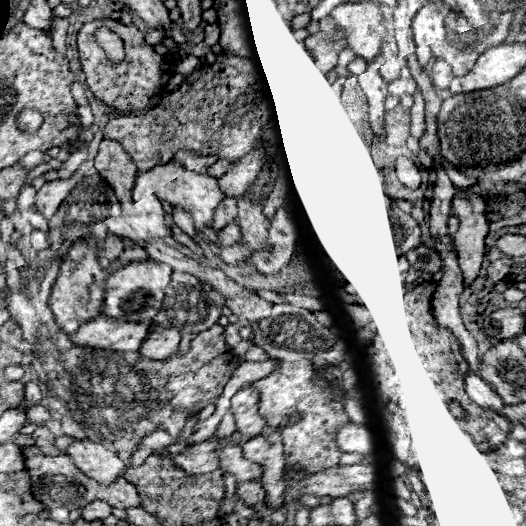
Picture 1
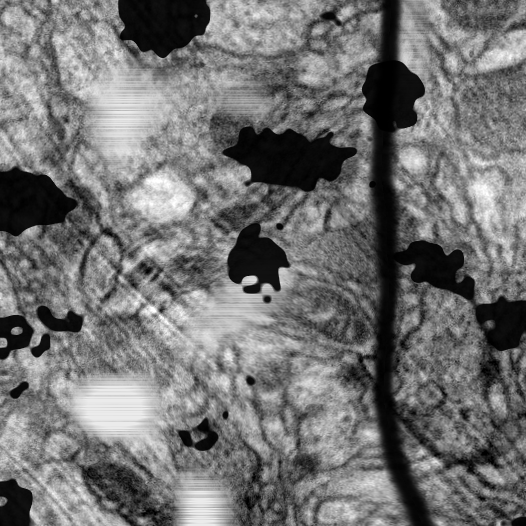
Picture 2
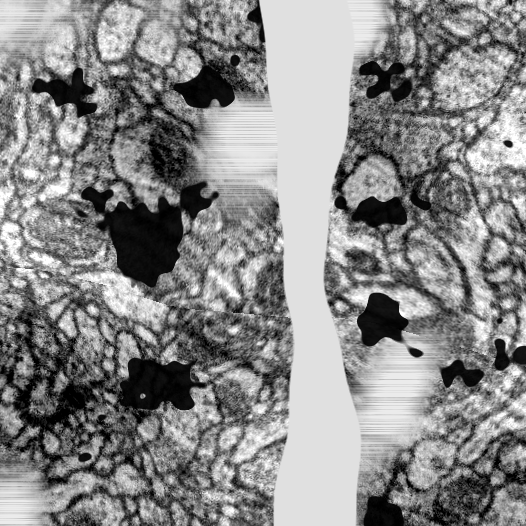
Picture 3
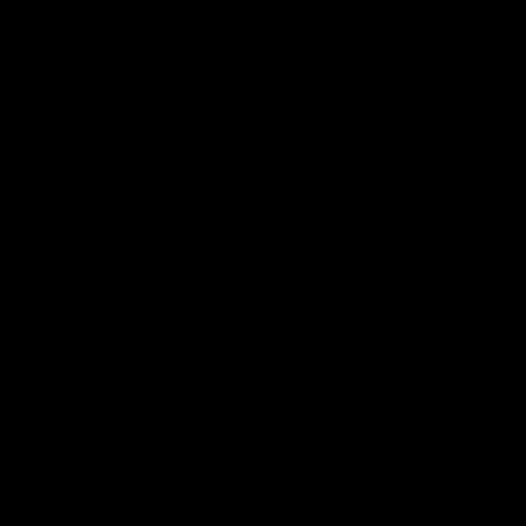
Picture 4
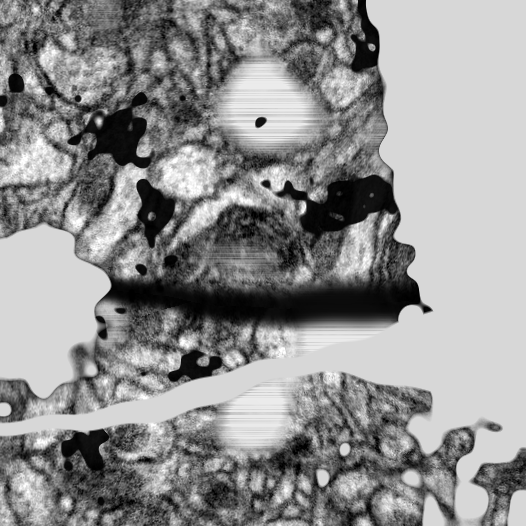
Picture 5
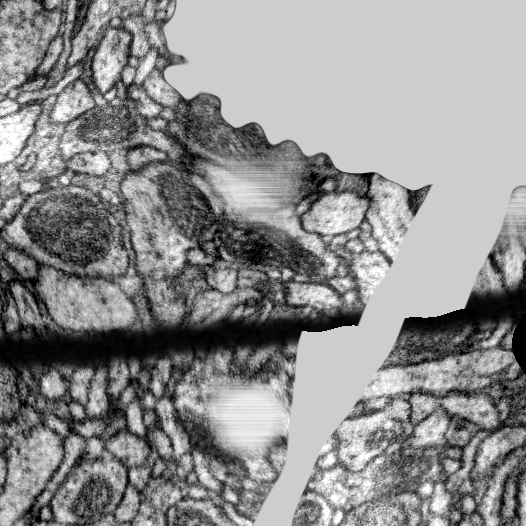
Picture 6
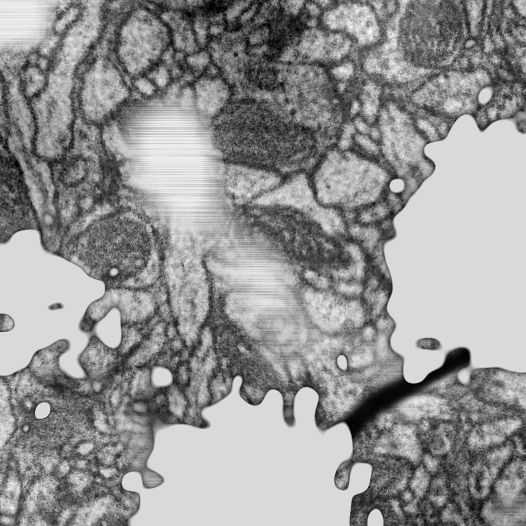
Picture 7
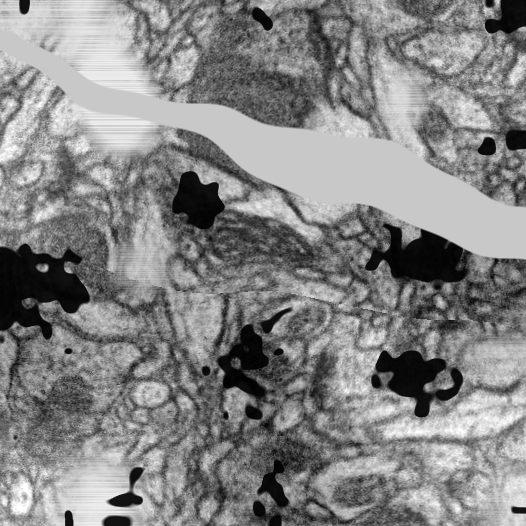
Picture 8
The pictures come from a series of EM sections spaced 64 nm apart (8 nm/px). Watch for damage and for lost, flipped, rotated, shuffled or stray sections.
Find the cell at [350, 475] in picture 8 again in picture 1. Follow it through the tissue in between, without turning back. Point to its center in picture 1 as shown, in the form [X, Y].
[95, 462]

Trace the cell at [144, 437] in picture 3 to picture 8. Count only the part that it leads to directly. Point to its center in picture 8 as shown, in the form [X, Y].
[182, 398]

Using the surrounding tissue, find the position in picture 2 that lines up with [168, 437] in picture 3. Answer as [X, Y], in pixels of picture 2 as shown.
[342, 427]

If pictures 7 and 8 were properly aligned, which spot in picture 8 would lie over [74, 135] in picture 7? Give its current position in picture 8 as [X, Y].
[37, 146]

